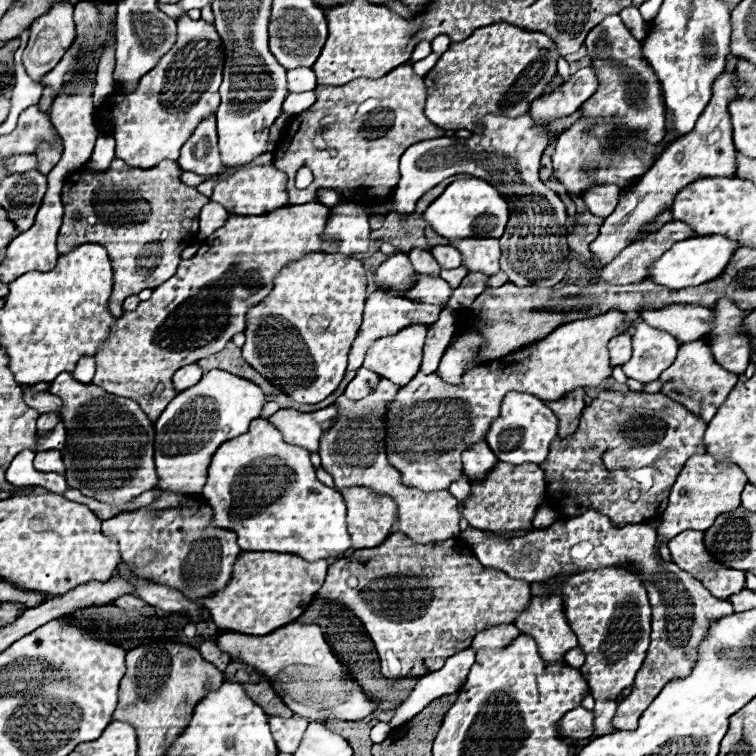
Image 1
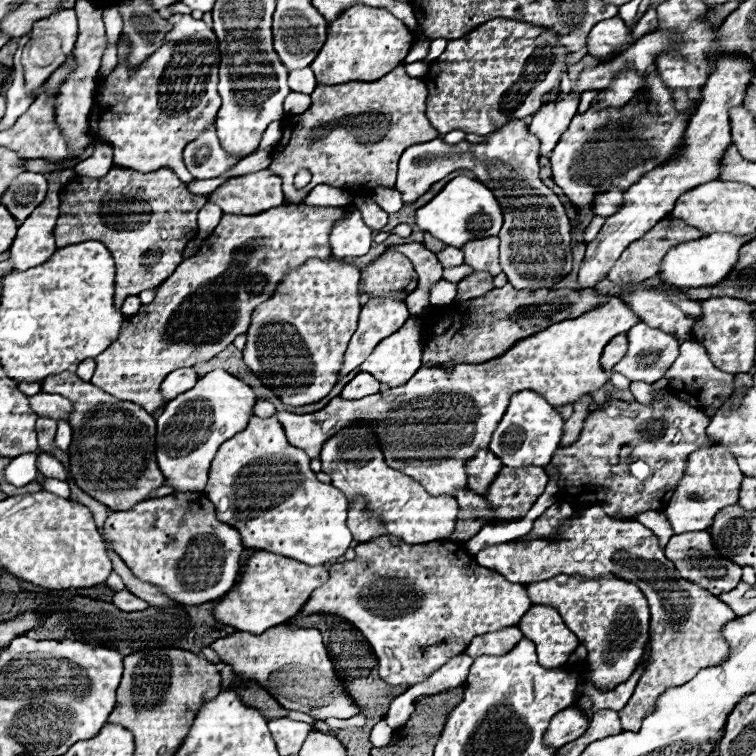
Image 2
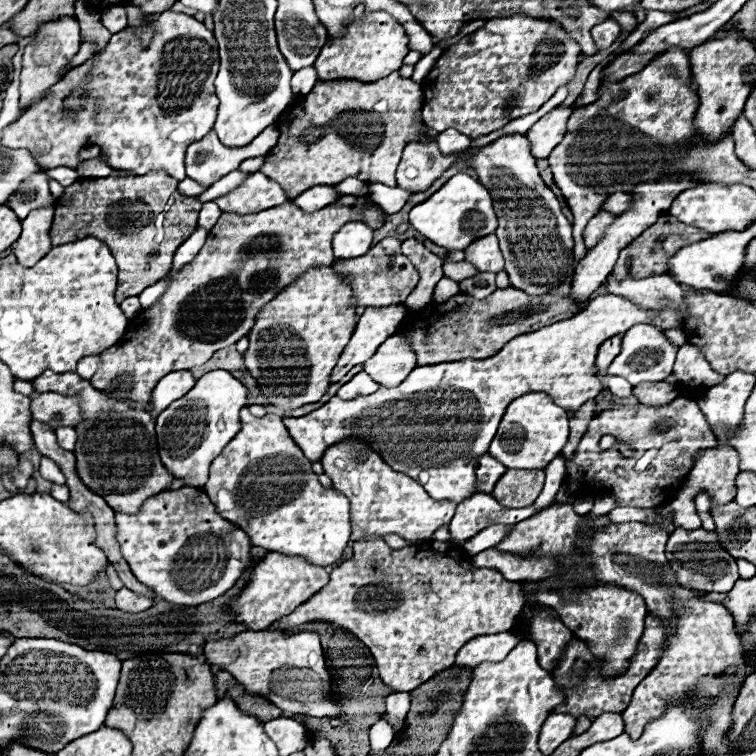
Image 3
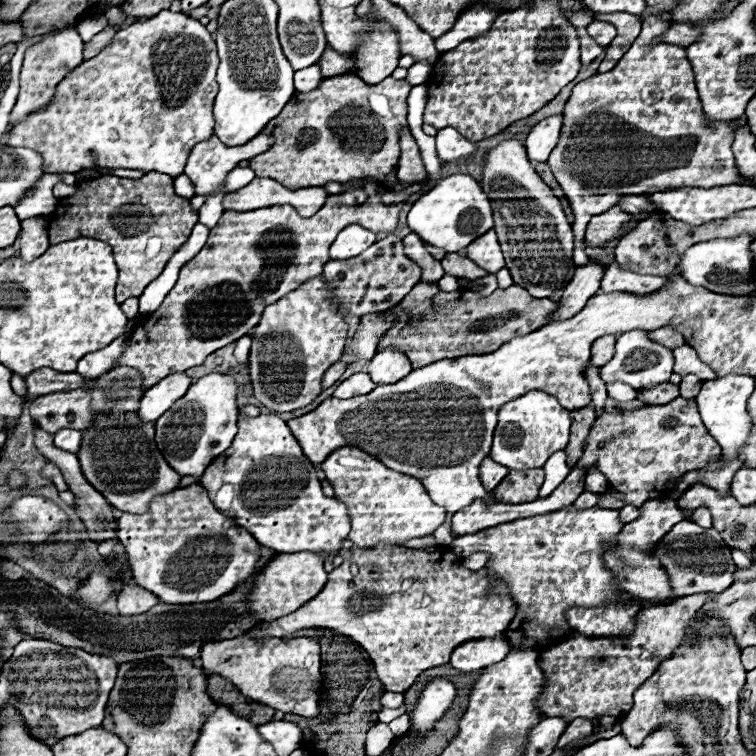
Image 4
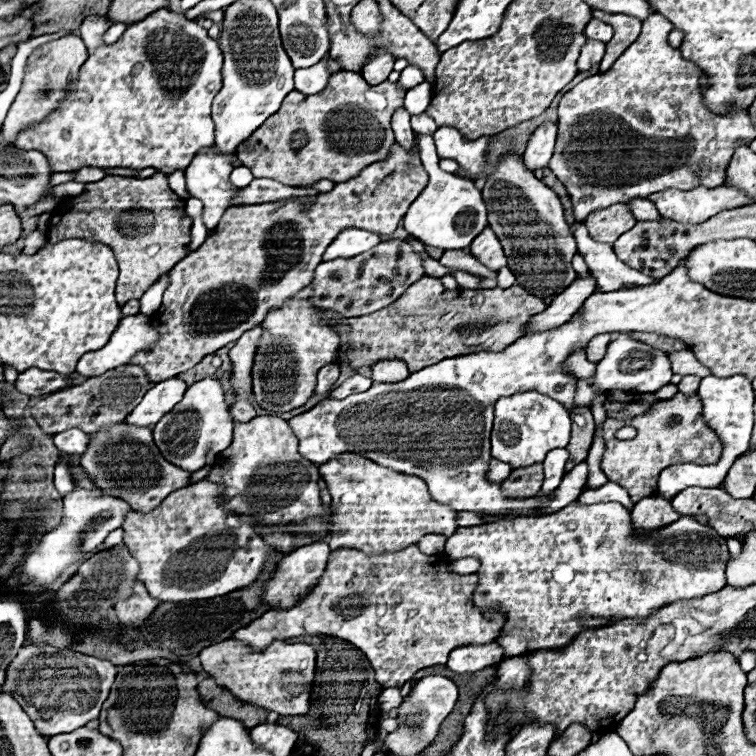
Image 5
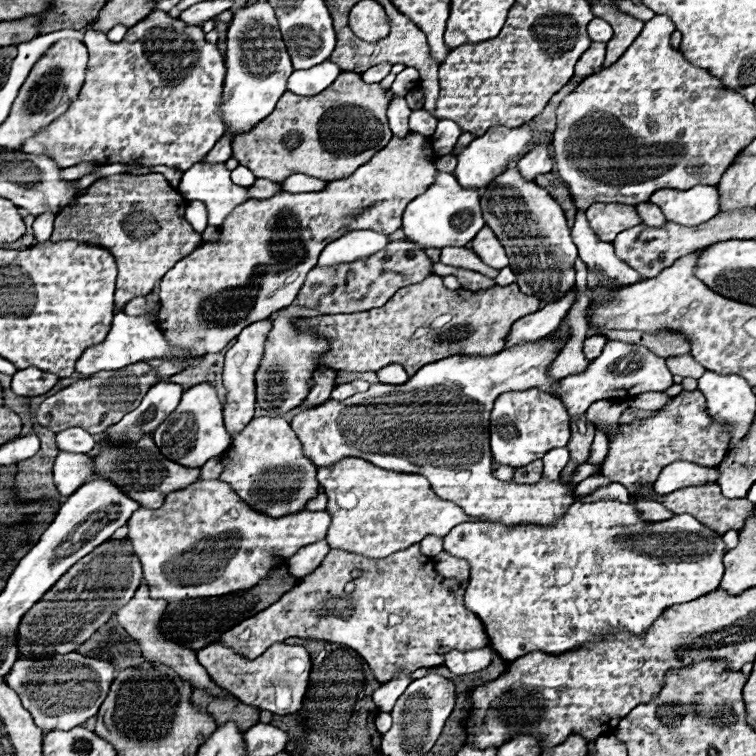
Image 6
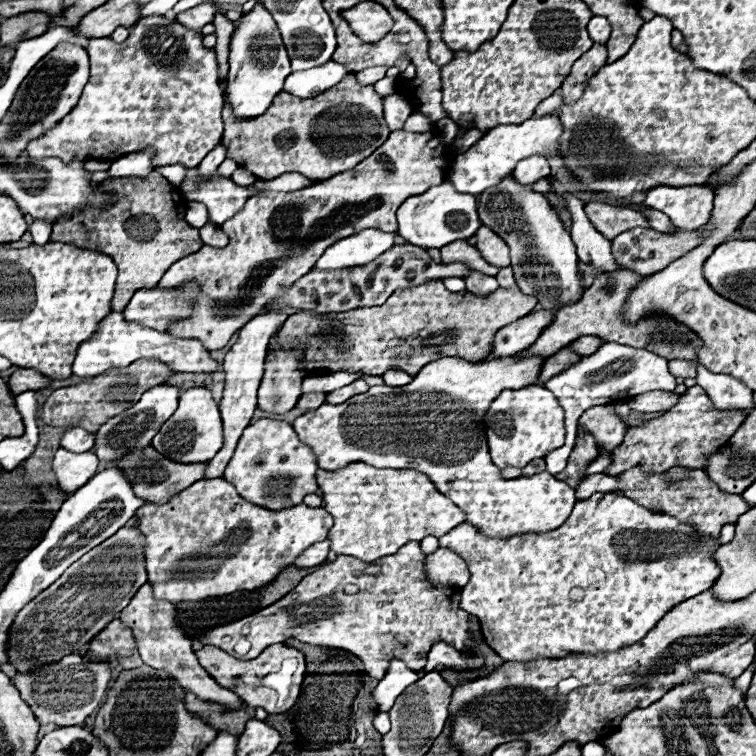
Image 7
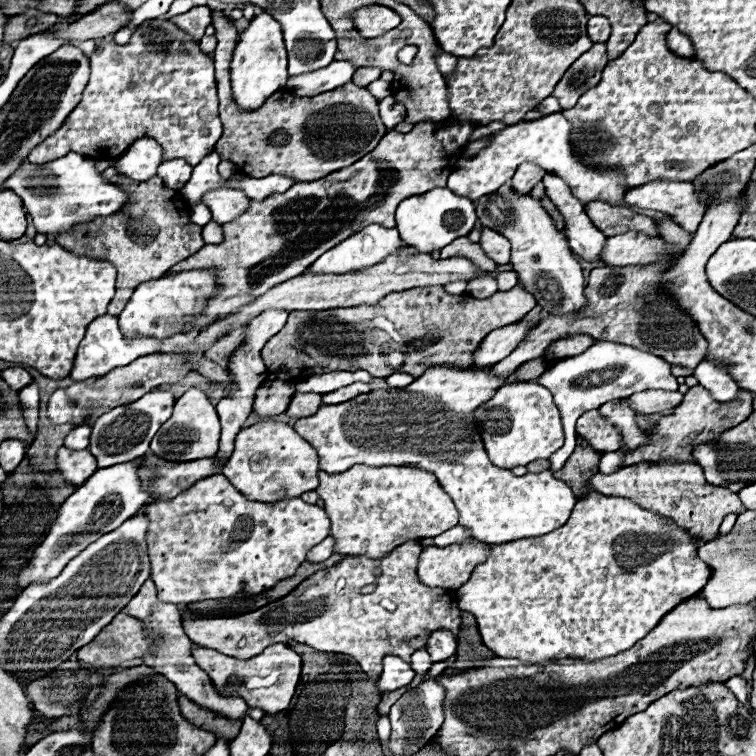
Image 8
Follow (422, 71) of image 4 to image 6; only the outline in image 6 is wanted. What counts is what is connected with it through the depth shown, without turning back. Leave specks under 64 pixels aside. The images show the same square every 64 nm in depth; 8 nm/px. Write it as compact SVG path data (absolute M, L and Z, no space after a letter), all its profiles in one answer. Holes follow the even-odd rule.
M404 68L404 70L396 76L396 80L394 80L394 84L392 84L392 92L396 92L396 96L406 96L406 94L410 92L410 88L416 86L416 82L418 82L418 72L416 72L416 68Z

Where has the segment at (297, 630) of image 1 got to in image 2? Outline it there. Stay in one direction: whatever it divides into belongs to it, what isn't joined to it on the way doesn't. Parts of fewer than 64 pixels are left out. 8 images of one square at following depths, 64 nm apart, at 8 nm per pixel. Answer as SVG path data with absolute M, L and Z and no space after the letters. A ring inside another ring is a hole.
M286 624L274 626L264 634L250 634L250 632L236 632L228 638L218 638L210 644L212 650L216 650L218 658L232 666L232 670L242 676L244 680L254 680L262 688L268 688L268 694L276 698L286 710L298 710L304 714L310 714L316 720L326 718L352 718L358 714L358 708L350 704L346 688L338 684L338 676L332 668L332 662L328 660L328 652L322 644L322 636L316 628L302 630L302 628L290 628Z

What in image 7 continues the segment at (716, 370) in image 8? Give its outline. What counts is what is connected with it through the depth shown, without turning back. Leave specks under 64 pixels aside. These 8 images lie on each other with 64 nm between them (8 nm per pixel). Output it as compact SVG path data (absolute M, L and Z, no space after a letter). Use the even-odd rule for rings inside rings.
M698 364L696 382L698 382L698 386L702 386L706 390L706 394L712 400L712 404L716 408L720 408L720 410L740 408L740 410L750 412L754 408L752 390L746 388L744 384L740 384L740 380L734 380L728 374L710 372L708 368Z

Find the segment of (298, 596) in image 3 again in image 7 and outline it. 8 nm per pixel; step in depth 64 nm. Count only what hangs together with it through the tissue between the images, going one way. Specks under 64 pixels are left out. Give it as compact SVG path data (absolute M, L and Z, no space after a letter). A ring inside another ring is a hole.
M324 540L320 544L312 544L312 548L306 548L304 554L300 554L300 560L296 560L296 568L310 568L318 566L328 558L330 552L330 540Z

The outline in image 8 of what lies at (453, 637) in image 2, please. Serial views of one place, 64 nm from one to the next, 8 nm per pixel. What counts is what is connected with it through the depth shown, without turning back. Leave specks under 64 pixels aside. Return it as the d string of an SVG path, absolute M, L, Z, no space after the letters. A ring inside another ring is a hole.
M408 542L378 560L346 556L340 564L304 580L288 596L240 616L226 618L182 608L182 628L194 644L240 660L258 656L272 644L294 640L318 652L348 654L356 658L368 676L380 676L380 660L388 652L410 662L412 652L424 648L426 632L436 628L448 628L454 636L460 632L462 620L460 608L456 608L456 592L452 590L450 598L450 590L428 588L416 576L420 552L418 542ZM384 600L388 604L382 604ZM242 638L246 642L244 648L238 646Z

